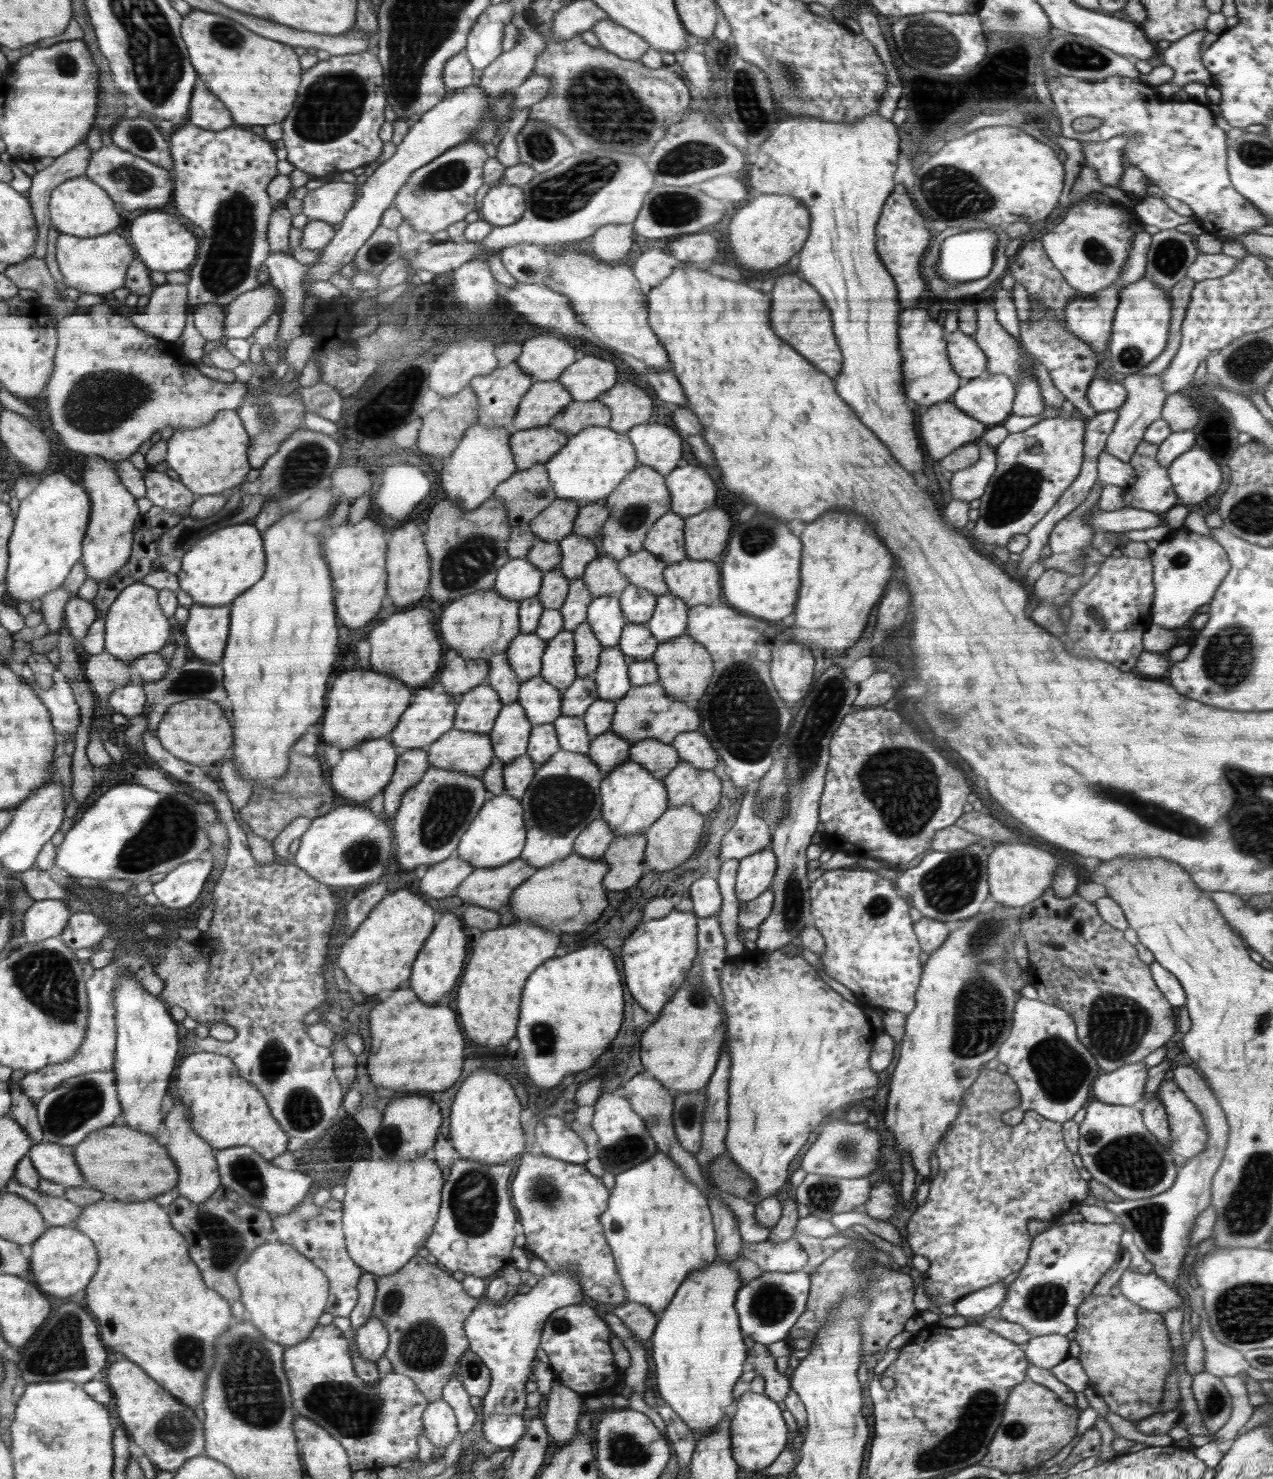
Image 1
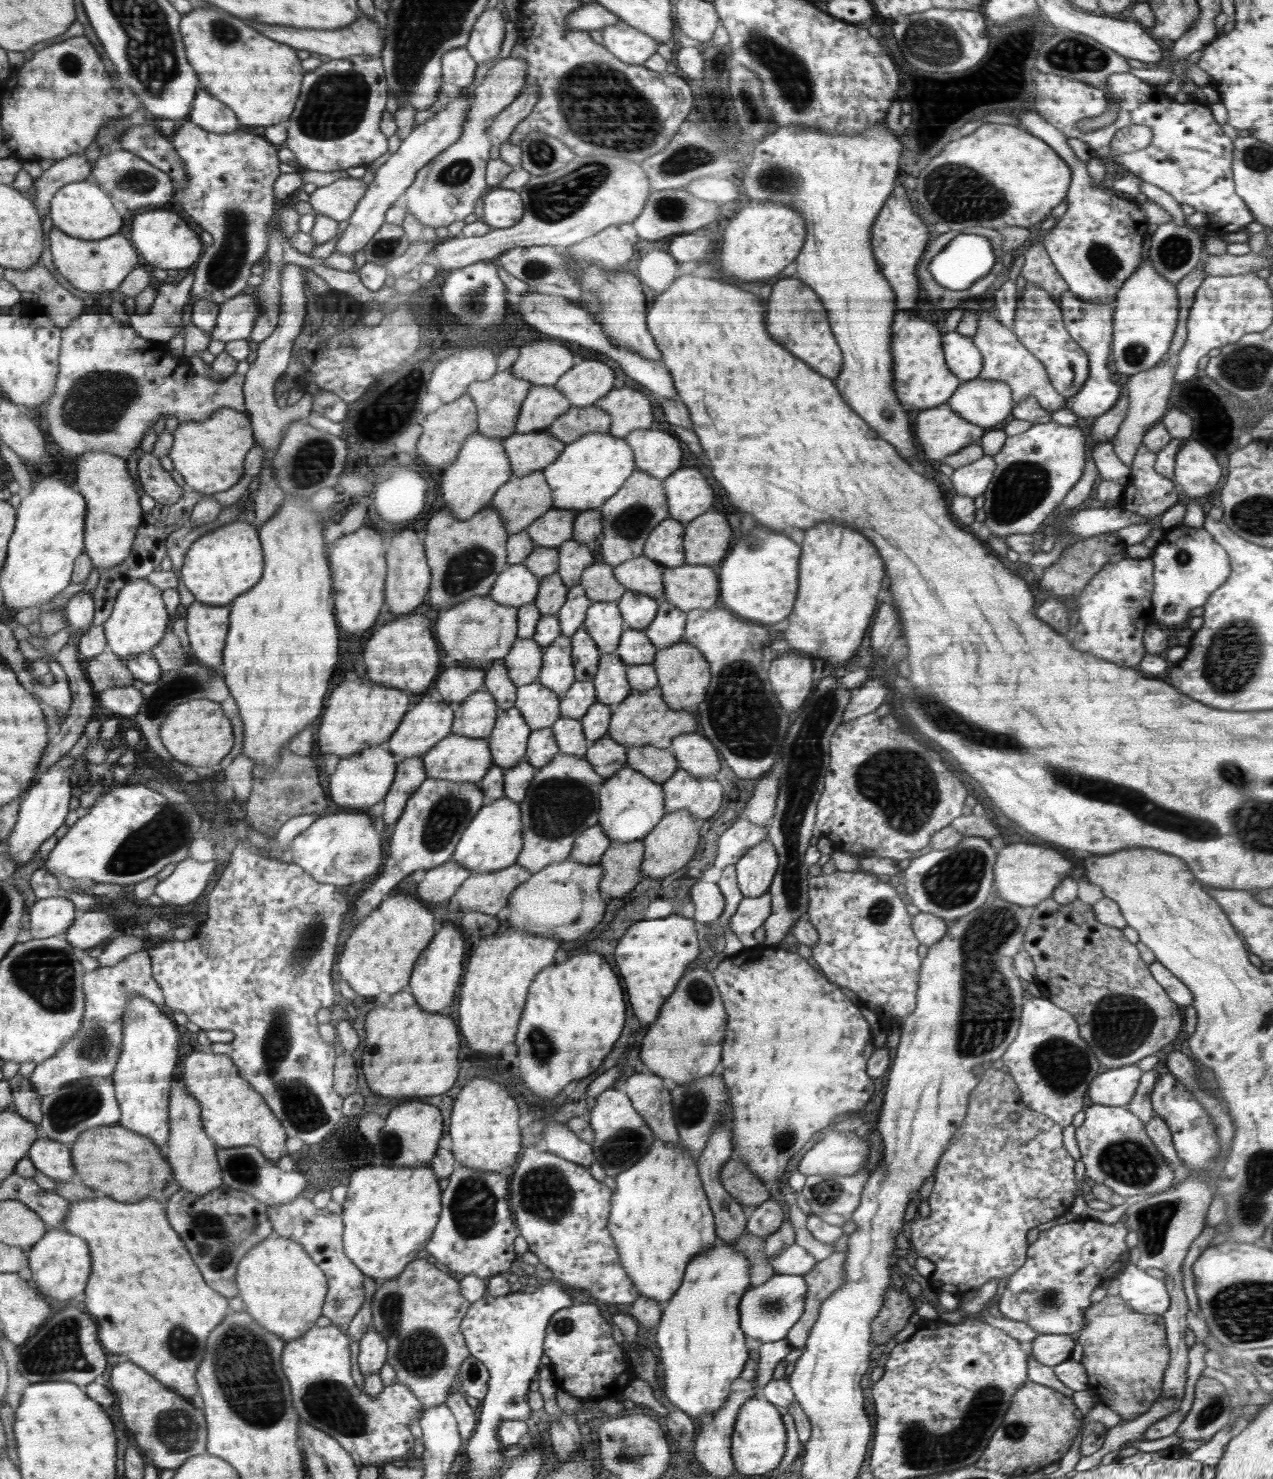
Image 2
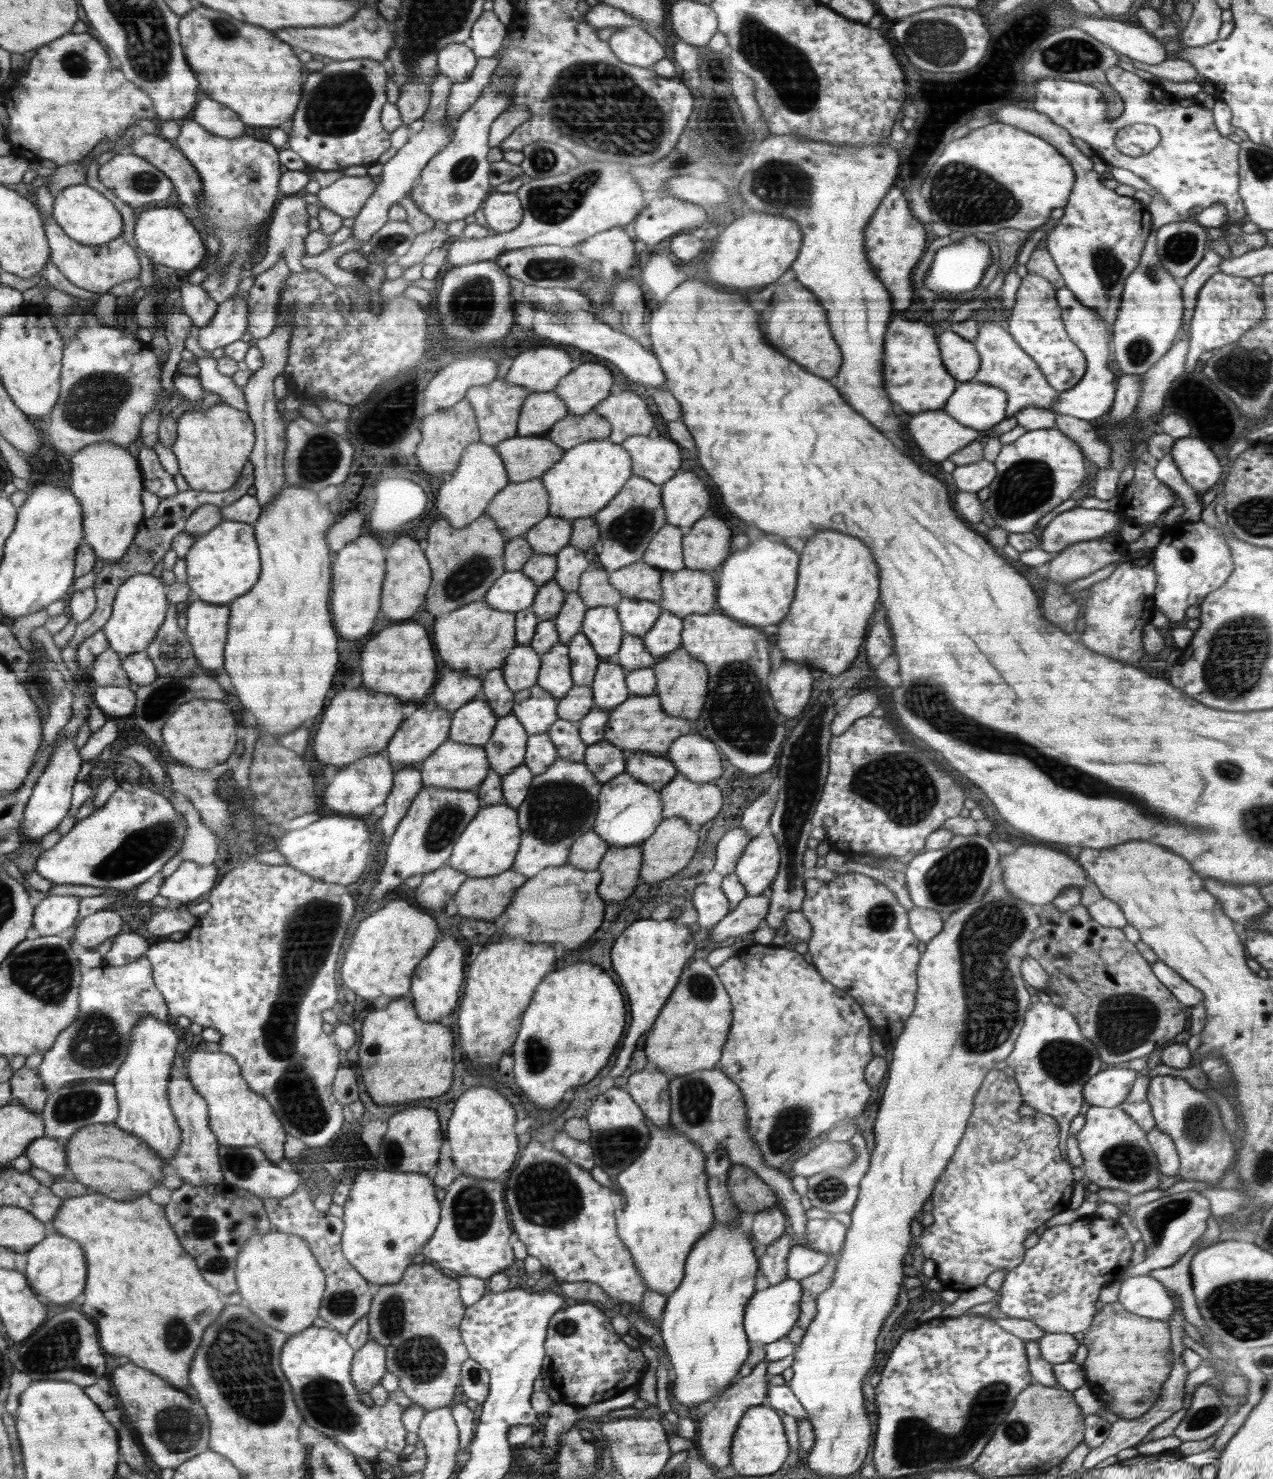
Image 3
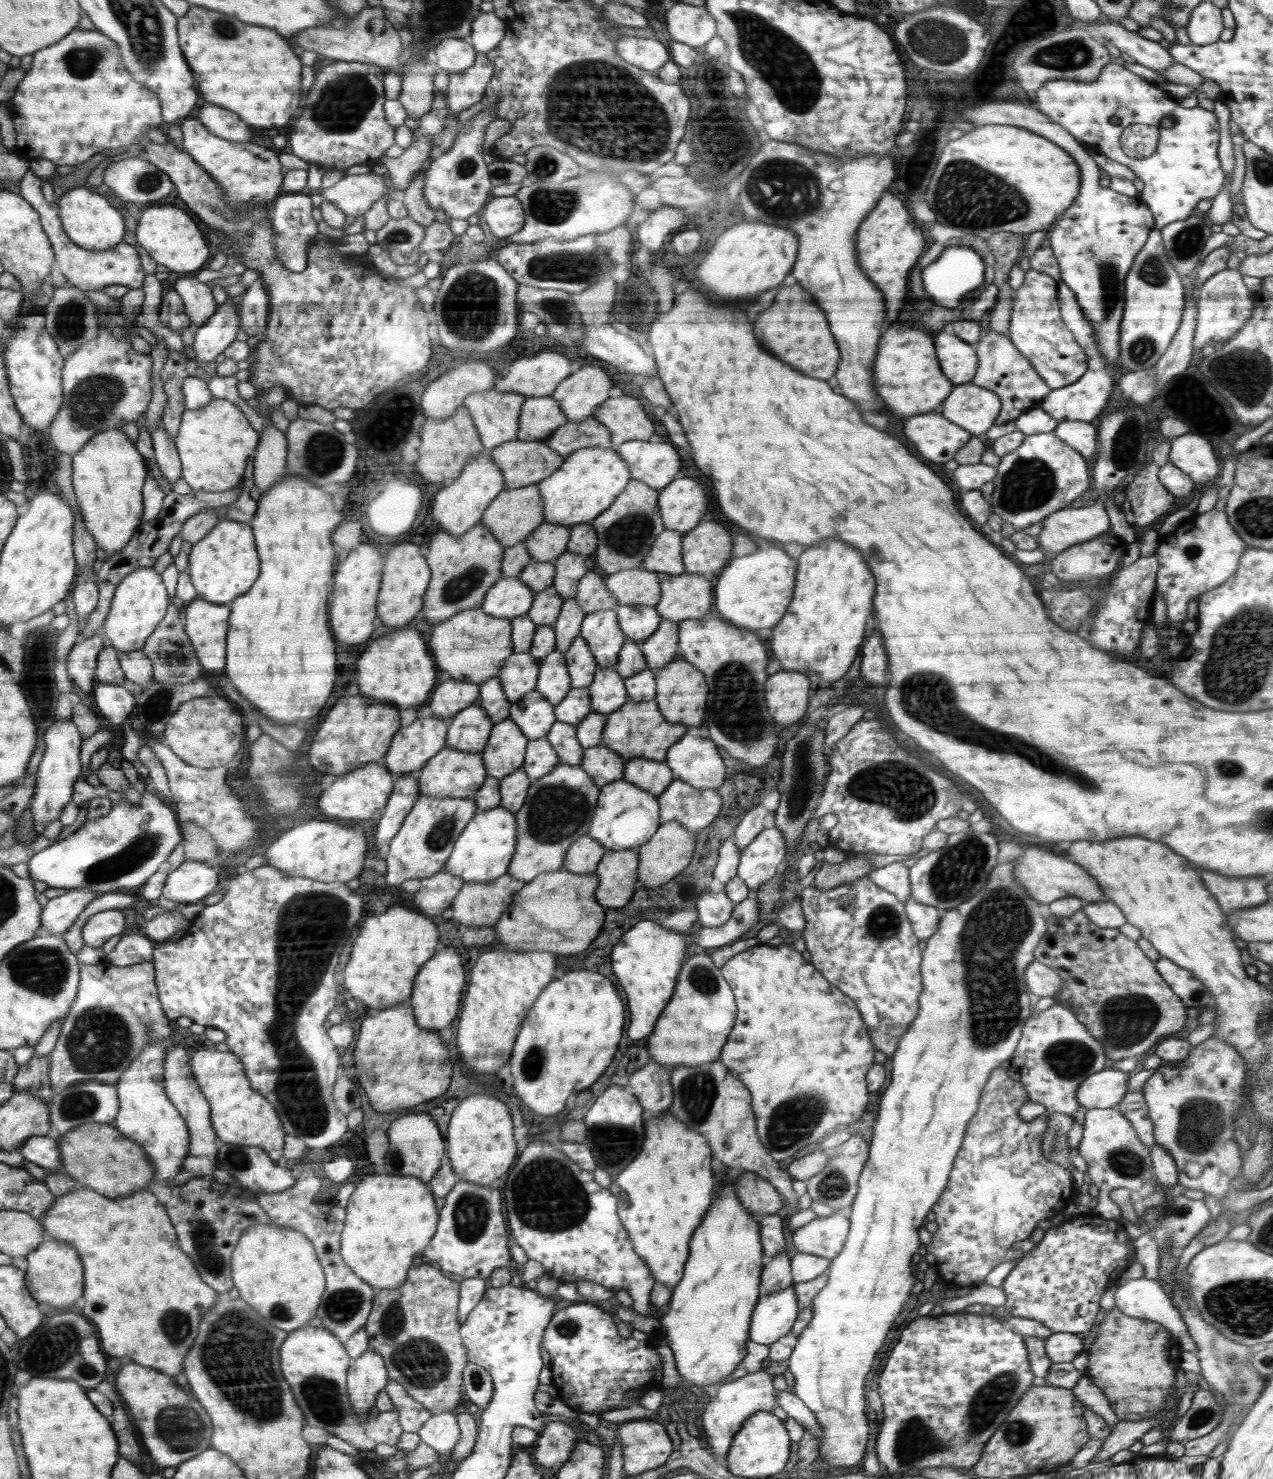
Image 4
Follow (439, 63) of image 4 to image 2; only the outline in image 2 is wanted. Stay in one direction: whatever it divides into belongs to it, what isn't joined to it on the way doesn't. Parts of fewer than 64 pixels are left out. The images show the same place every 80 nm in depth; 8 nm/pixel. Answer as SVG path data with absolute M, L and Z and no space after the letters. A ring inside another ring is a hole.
M467 47L456 48L443 56L443 82L459 88L468 86L475 77L476 62L468 54Z

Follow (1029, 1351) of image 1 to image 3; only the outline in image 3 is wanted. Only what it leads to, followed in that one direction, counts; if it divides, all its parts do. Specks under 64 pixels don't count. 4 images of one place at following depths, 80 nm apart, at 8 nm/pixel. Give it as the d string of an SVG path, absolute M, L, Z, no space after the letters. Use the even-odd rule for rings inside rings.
M1045 1333L1039 1338L1040 1356L1042 1360L1050 1362L1053 1366L1072 1361L1080 1345L1079 1337L1066 1333Z

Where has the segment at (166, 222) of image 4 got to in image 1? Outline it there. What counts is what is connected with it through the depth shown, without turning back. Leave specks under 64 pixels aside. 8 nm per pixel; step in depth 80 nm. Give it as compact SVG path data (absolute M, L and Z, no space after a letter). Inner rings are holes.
M148 212L137 216L130 226L130 245L136 258L145 264L151 271L172 272L172 270L184 270L197 258L198 240L196 236L186 230L182 224L176 222L174 215L166 212Z

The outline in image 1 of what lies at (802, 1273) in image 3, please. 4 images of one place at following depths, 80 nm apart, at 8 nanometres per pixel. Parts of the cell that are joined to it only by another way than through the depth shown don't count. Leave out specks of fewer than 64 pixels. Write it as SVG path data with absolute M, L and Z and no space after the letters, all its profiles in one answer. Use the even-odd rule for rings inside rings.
M794 1238L788 1242L750 1241L744 1244L742 1254L748 1261L754 1261L763 1271L779 1270L794 1272L807 1263L808 1255Z

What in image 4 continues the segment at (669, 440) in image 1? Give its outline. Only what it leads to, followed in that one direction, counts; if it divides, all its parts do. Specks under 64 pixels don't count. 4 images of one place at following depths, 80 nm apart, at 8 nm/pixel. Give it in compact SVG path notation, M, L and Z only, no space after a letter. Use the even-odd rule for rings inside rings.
M658 439L653 442L630 440L616 448L631 468L631 479L643 481L644 484L661 491L674 481L674 476L680 472L680 456L676 448L667 439Z

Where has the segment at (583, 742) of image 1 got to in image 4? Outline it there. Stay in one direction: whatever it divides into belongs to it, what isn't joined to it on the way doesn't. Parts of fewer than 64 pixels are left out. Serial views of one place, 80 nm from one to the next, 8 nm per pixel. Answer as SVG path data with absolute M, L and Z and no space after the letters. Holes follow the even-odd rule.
M556 722L545 737L557 752L560 763L579 765L582 762L584 748L579 743L576 725Z

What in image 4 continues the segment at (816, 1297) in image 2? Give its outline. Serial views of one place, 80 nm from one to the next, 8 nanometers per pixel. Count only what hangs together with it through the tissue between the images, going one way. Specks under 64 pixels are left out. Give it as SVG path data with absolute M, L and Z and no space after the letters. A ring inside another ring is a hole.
M828 1271L823 1272L812 1280L798 1282L793 1284L796 1300L798 1305L799 1314L796 1317L795 1323L791 1328L792 1334L798 1336L812 1318L812 1305L814 1297L824 1288L828 1280Z

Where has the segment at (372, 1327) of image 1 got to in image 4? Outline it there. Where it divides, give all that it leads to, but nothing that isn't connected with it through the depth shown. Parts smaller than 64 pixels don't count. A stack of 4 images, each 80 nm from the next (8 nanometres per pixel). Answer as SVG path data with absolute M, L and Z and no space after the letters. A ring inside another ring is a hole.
M368 1347L362 1357L351 1361L350 1370L347 1372L347 1388L353 1402L352 1407L358 1412L360 1421L369 1416L370 1408L376 1405L378 1393L390 1383L383 1354L376 1352L374 1348Z

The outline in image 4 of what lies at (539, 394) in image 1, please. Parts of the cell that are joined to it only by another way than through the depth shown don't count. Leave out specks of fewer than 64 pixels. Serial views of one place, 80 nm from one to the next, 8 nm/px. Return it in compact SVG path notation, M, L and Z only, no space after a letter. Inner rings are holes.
M552 396L528 397L519 419L518 440L546 441L567 422L567 414Z

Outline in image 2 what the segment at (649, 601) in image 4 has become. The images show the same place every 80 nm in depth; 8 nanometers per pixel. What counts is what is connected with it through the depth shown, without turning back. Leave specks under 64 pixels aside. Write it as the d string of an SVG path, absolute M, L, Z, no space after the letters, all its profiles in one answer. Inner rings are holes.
M642 555L615 566L614 573L620 584L626 585L627 590L646 593L661 600L665 594L664 570L666 568L663 565Z

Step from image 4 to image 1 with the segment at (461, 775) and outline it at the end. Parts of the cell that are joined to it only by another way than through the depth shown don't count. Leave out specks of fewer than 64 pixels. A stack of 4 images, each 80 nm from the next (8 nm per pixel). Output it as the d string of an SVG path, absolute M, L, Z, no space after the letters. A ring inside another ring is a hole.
M448 731L426 748L429 766L481 777L491 766L494 745L488 732Z

